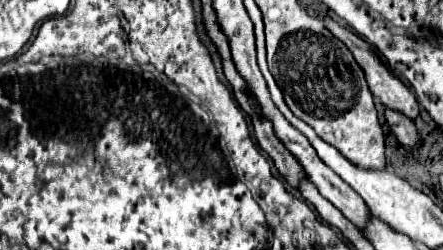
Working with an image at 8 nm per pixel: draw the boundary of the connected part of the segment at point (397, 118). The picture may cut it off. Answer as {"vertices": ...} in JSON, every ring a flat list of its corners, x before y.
{"vertices":[[385,109,385,117,387,117,387,123,393,131,393,135,397,137,397,141,403,145,403,147,415,147,417,141,419,141,419,135,417,135,417,129,415,129,415,123,405,117,403,113,395,111,395,109]]}

